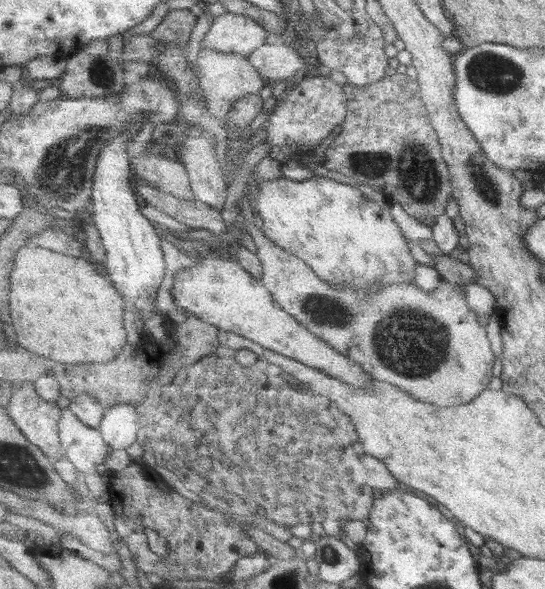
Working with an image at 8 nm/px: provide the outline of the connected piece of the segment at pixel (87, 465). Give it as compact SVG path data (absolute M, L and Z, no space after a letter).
M67 407L61 420L61 437L65 456L75 465L78 477L86 477L88 483L92 479L92 487L102 485L98 479L98 467L104 465L110 457L110 445L102 431L83 423Z

